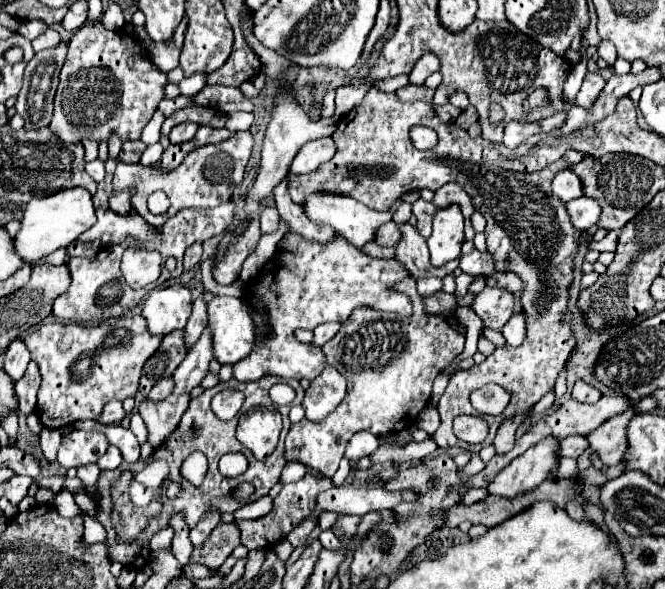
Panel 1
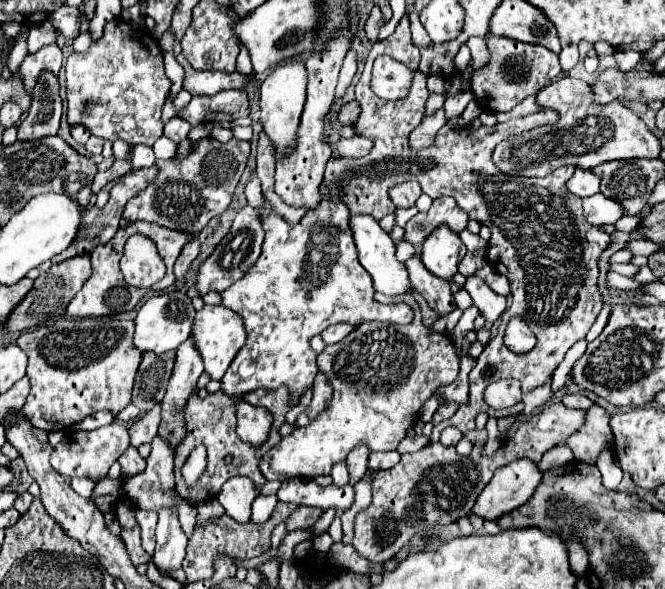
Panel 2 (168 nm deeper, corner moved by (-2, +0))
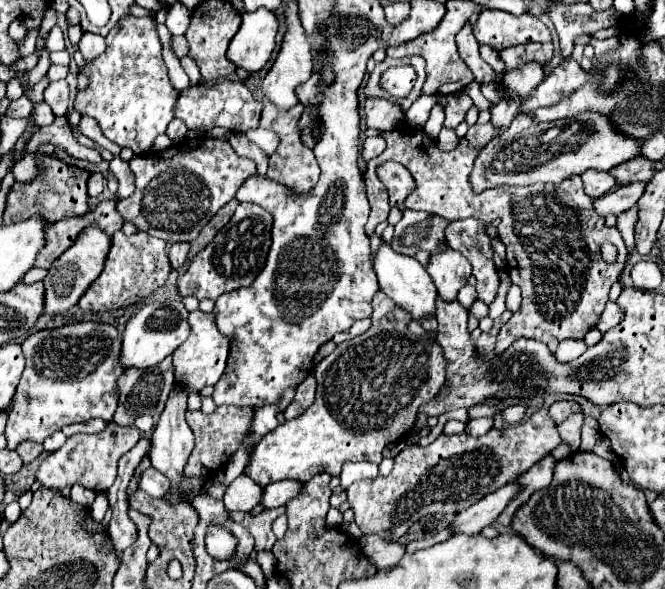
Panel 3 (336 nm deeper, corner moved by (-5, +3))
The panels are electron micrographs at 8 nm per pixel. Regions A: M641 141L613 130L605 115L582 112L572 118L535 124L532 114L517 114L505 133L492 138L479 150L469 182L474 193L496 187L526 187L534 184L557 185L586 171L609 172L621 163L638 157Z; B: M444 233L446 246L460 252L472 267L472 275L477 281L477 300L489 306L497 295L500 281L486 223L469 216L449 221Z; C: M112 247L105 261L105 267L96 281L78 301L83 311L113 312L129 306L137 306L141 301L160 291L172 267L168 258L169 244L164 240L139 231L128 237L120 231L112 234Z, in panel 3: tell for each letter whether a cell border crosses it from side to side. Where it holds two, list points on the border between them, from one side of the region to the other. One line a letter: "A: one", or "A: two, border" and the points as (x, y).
A: one
B: one
C: one

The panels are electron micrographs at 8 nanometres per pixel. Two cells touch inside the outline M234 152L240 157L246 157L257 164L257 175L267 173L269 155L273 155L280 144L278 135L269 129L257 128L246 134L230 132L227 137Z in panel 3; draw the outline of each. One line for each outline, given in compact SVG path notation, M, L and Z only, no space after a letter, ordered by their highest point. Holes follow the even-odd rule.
M257 128L247 131L246 137L250 138L250 141L260 146L260 149L266 153L266 155L273 155L280 144L278 135L269 129Z
M235 131L230 132L230 136L227 137L234 152L240 157L246 157L255 161L257 164L257 175L264 175L267 173L267 167L269 165L269 156L260 149L259 145L256 145L253 141L250 141L246 134L237 134Z

